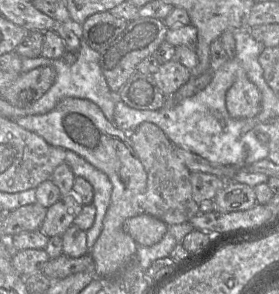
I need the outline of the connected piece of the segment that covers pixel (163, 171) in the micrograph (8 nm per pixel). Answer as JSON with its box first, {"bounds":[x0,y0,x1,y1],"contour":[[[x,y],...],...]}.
{"bounds":[130,122,199,226],"contour":[[[143,122],[130,135],[130,141],[146,174],[147,186],[143,194],[144,213],[150,214],[168,226],[189,222],[199,211],[199,204],[192,197],[190,171],[177,156],[176,146],[154,123]]]}

